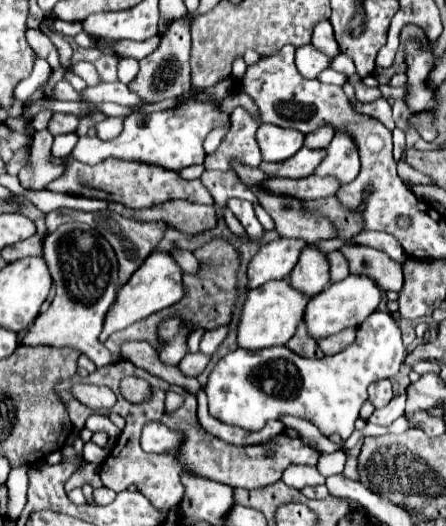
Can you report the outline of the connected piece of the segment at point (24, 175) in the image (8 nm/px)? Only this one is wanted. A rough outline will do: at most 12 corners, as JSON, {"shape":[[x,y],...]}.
{"shape":[[47,129],[33,135],[31,157],[19,171],[27,191],[41,191],[63,175],[49,163],[53,135]]}

